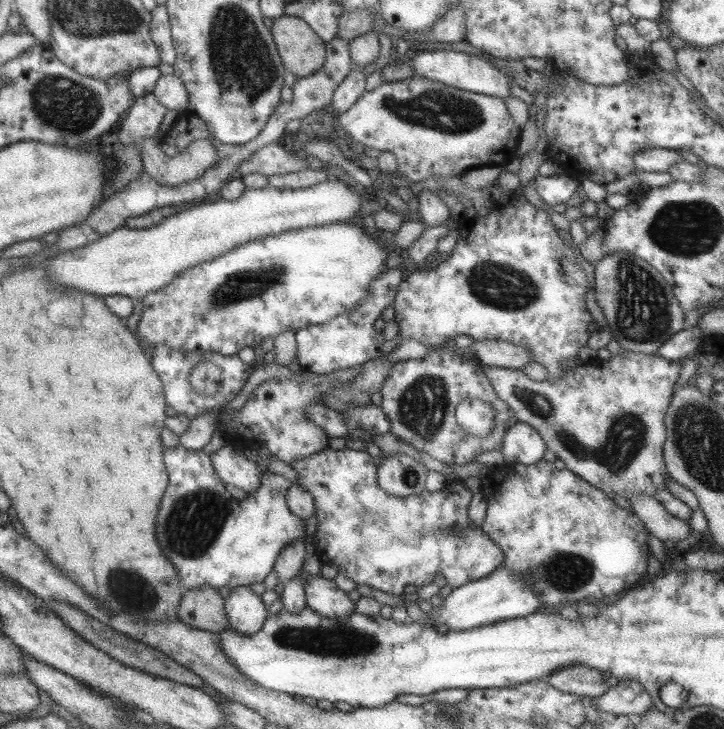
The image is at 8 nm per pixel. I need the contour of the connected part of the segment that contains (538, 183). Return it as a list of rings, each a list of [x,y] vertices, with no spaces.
[[[563,173],[557,176],[541,176],[534,180],[536,193],[549,206],[569,203],[574,192],[580,189],[580,182]]]

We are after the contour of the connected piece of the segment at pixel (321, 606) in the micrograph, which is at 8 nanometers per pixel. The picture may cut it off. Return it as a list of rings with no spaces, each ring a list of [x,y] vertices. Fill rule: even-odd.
[[[321,574],[309,576],[303,580],[303,586],[307,607],[318,615],[346,618],[352,616],[352,611],[356,611],[357,606],[352,603],[348,593],[340,590],[332,579],[324,578]]]

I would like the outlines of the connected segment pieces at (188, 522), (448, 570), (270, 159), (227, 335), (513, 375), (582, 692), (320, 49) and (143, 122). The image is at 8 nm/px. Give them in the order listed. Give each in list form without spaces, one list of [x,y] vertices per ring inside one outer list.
[[[182,445],[164,448],[163,461],[169,481],[157,512],[156,540],[164,556],[175,566],[184,591],[206,585],[214,589],[224,586],[234,589],[264,582],[281,550],[306,534],[305,520],[289,511],[286,498],[289,484],[283,476],[263,472],[259,488],[240,500],[231,497],[230,488],[216,474],[210,455],[205,451],[188,450]]]
[[[344,447],[342,450],[335,450],[332,448],[326,448],[320,452],[305,456],[303,459],[291,462],[291,467],[296,470],[298,474],[298,480],[296,485],[300,485],[304,490],[307,490],[314,499],[316,520],[318,521],[315,530],[316,544],[315,553],[320,562],[332,564],[338,573],[344,574],[354,580],[357,584],[366,584],[369,587],[380,590],[385,593],[394,594],[394,596],[402,596],[407,584],[414,584],[417,588],[424,587],[425,584],[432,582],[434,576],[438,572],[442,572],[446,577],[448,583],[451,584],[453,589],[459,588],[463,584],[483,579],[488,576],[494,569],[497,569],[504,562],[504,553],[500,550],[499,546],[493,543],[493,540],[485,535],[485,532],[481,527],[473,528],[469,527],[467,519],[467,510],[469,504],[473,500],[473,494],[471,490],[464,490],[460,482],[452,482],[448,484],[446,490],[443,488],[441,491],[430,492],[424,489],[420,494],[410,496],[392,496],[387,492],[384,492],[377,481],[377,468],[374,463],[373,457],[367,451],[353,450],[349,447]]]
[[[273,143],[254,153],[252,159],[243,162],[239,166],[236,176],[242,178],[250,174],[250,172],[258,173],[262,172],[262,170],[264,170],[266,176],[308,170],[310,168],[308,159],[302,160],[302,158],[298,153],[296,156],[294,154],[288,154],[280,143]]]
[[[335,222],[334,224],[325,224],[324,226],[311,226],[310,228],[301,228],[283,232],[278,236],[266,236],[252,242],[245,242],[244,245],[224,254],[214,260],[198,264],[180,273],[170,284],[149,292],[142,299],[143,311],[138,323],[138,338],[142,344],[168,345],[177,351],[214,351],[225,355],[238,355],[238,352],[245,346],[256,348],[266,338],[276,338],[286,330],[300,330],[309,324],[324,324],[339,314],[352,312],[359,306],[361,300],[365,299],[371,284],[383,273],[387,271],[386,262],[388,261],[388,250],[383,244],[377,242],[370,234],[366,234],[364,229],[356,224],[349,222]]]
[[[624,350],[622,354],[602,360],[597,366],[582,363],[572,367],[553,381],[536,382],[520,369],[500,366],[485,367],[485,371],[498,397],[514,411],[521,423],[539,431],[547,449],[563,460],[566,469],[600,488],[609,497],[620,494],[628,499],[640,493],[654,496],[658,489],[665,488],[663,482],[668,476],[663,457],[663,444],[667,438],[665,418],[680,368],[681,363],[677,360]]]
[[[572,664],[568,668],[552,671],[544,679],[558,691],[592,698],[602,696],[609,689],[602,672],[582,664]]]
[[[286,14],[279,16],[273,19],[271,33],[288,71],[305,77],[322,68],[327,55],[326,42],[305,20]]]
[[[153,93],[135,97],[118,134],[120,144],[132,145],[134,140],[156,136],[167,112],[168,108],[162,106]]]

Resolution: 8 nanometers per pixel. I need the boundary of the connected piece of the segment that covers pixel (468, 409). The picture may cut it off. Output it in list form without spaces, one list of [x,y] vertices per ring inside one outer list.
[[[478,399],[463,400],[456,407],[455,417],[460,428],[478,438],[486,438],[495,423],[495,412],[492,406]]]

